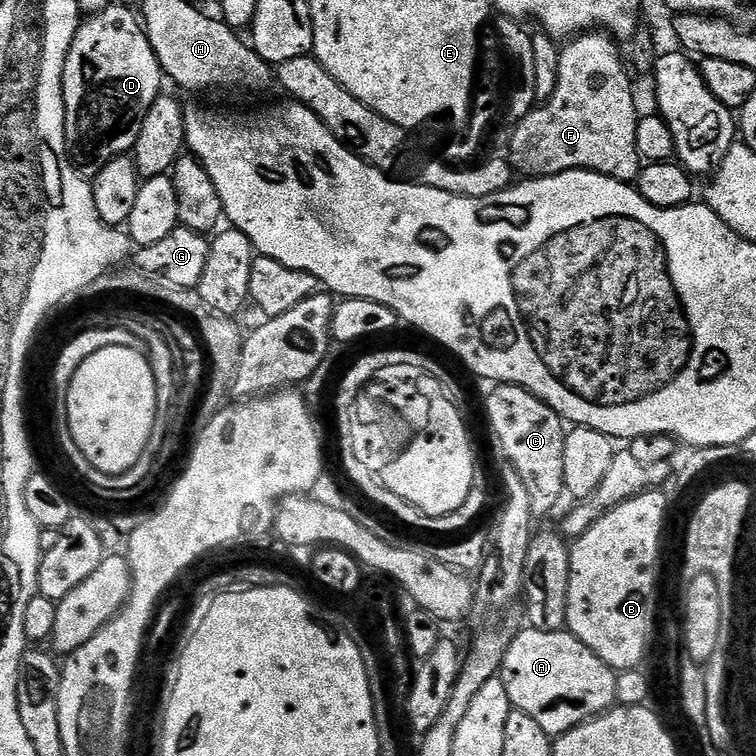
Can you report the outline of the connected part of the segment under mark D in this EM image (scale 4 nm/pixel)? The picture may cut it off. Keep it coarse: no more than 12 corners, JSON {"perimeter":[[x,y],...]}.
{"perimeter":[[110,2],[64,67],[72,167],[131,153],[162,95],[141,17]]}

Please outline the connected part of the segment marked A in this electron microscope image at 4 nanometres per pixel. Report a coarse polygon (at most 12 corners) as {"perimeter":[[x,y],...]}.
{"perimeter":[[531,626],[498,677],[553,738],[617,703],[611,666]]}

